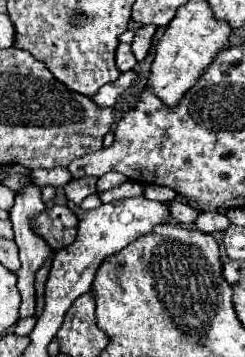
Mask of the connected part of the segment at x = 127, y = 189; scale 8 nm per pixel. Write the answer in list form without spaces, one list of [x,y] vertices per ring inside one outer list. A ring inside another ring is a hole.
[[[127,180],[125,184],[109,190],[109,192],[101,192],[101,200],[103,202],[111,202],[111,200],[117,200],[117,198],[129,198],[129,196],[141,196],[143,194],[143,184],[137,184],[137,182],[131,182]]]

